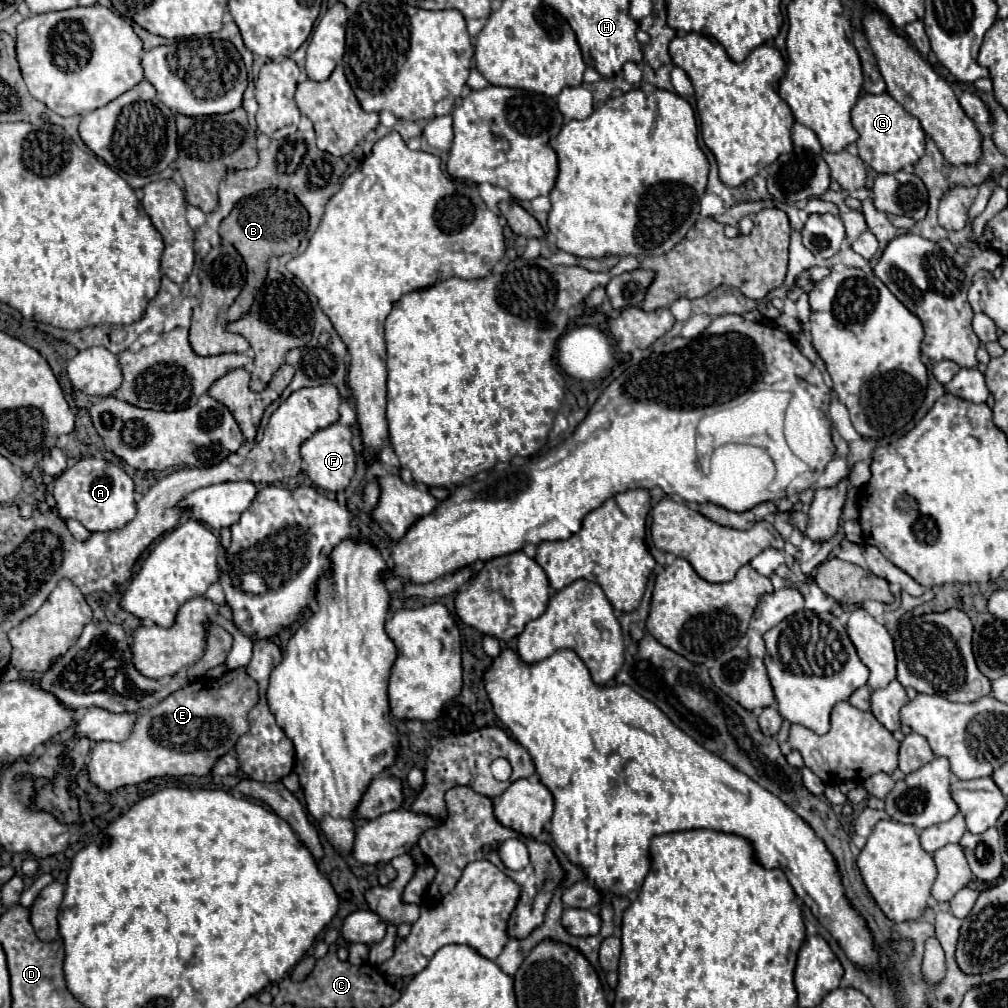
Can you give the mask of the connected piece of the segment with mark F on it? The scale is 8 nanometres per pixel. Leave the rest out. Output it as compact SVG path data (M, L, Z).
M335 422L323 430L317 430L303 446L301 446L301 456L307 462L307 476L323 490L345 490L355 474L357 466L357 454L353 448L353 432L349 426Z

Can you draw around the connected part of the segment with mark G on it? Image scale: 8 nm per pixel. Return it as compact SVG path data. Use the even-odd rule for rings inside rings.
M863 94L851 110L853 126L859 132L857 148L865 164L879 174L893 174L907 164L915 164L925 154L925 132L915 116L911 116L895 98L885 94Z

